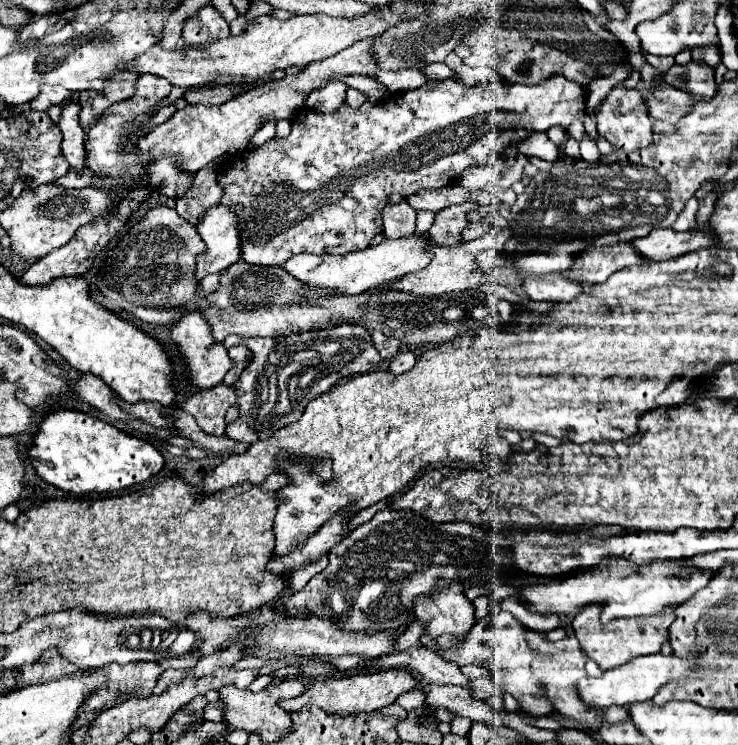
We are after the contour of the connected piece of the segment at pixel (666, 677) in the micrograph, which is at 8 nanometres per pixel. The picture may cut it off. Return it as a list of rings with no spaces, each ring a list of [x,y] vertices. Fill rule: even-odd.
[[[651,654],[651,656],[639,656],[627,664],[623,664],[623,668],[611,668],[611,672],[605,672],[601,678],[581,678],[577,682],[577,692],[579,696],[585,700],[585,704],[593,706],[593,708],[607,708],[607,706],[629,706],[635,702],[645,702],[651,700],[657,690],[675,680],[677,674],[681,676],[689,676],[695,670],[695,666],[683,658],[677,658],[675,654],[671,656],[663,656],[659,654]]]

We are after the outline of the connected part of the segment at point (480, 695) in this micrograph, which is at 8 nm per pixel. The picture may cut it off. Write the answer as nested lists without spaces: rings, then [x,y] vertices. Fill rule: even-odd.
[[[463,666],[461,672],[471,680],[471,690],[473,696],[477,696],[477,700],[487,700],[493,694],[503,694],[501,686],[495,682],[493,674],[489,668],[483,666]]]

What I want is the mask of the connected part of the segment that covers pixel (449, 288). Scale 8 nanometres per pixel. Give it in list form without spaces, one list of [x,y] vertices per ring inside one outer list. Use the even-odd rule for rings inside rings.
[[[480,237],[471,242],[463,242],[459,244],[459,248],[445,248],[445,246],[435,246],[431,248],[433,252],[433,260],[429,262],[427,268],[411,274],[411,276],[403,276],[401,280],[397,280],[393,284],[395,290],[401,292],[413,292],[413,294],[423,294],[423,296],[439,296],[439,294],[447,294],[447,292],[463,292],[463,290],[473,290],[479,288],[487,282],[491,282],[489,272],[483,272],[477,266],[477,254],[484,249],[484,237]]]

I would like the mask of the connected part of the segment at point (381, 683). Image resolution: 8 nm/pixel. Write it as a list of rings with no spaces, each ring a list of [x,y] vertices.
[[[395,668],[395,670],[379,670],[379,672],[369,672],[369,674],[355,674],[355,676],[343,676],[343,678],[329,678],[329,680],[317,680],[313,684],[309,684],[307,692],[299,698],[291,698],[291,700],[281,700],[279,704],[287,710],[287,712],[299,712],[307,706],[317,706],[329,714],[339,714],[339,716],[355,716],[355,714],[371,714],[375,710],[381,710],[385,706],[395,704],[395,700],[405,694],[411,692],[419,682],[415,680],[415,676],[409,670],[403,668]]]

